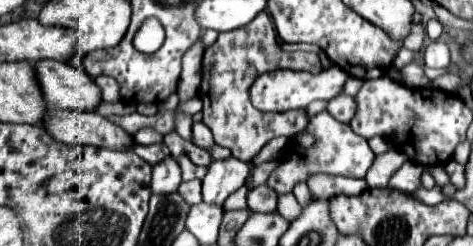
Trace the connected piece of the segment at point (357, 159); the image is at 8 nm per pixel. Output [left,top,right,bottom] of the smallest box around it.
[266,110,374,194]

